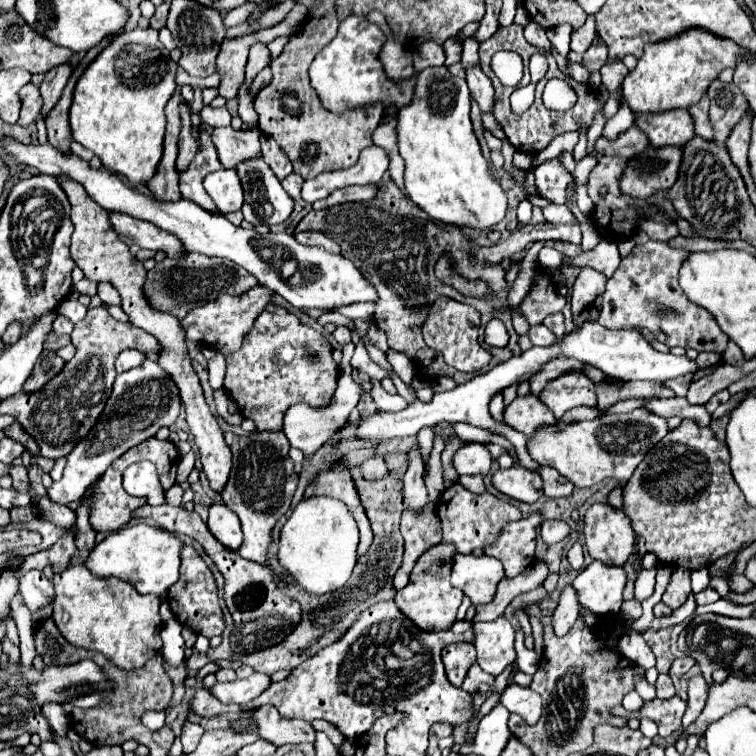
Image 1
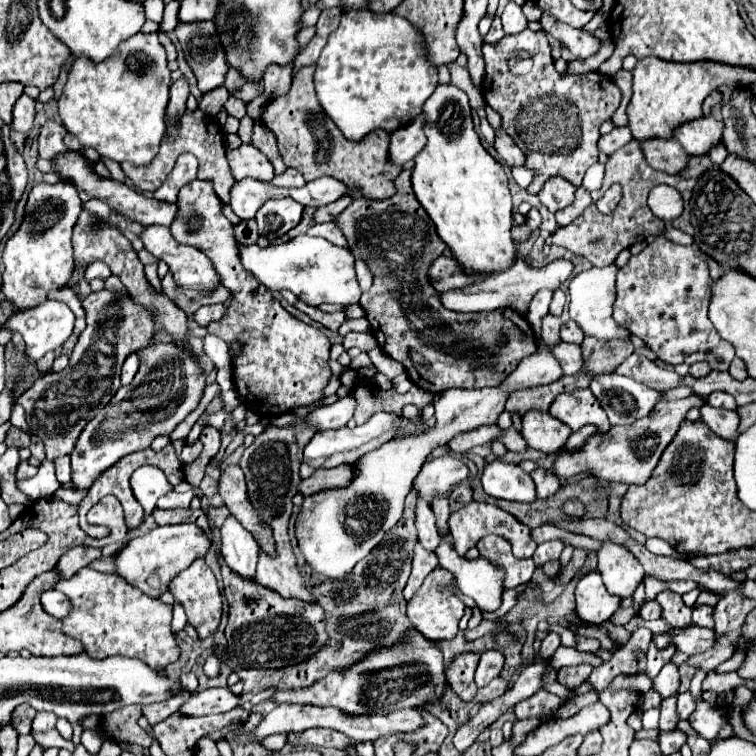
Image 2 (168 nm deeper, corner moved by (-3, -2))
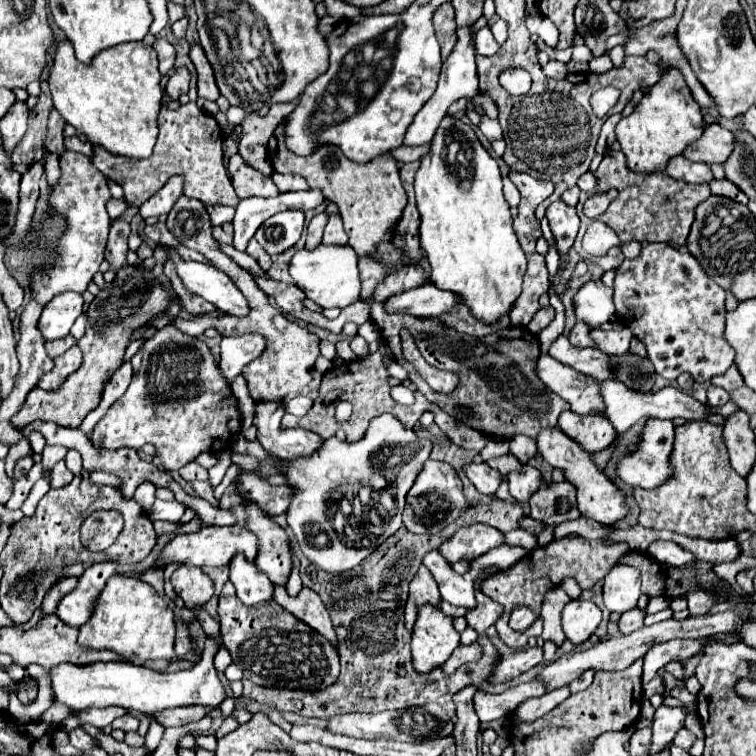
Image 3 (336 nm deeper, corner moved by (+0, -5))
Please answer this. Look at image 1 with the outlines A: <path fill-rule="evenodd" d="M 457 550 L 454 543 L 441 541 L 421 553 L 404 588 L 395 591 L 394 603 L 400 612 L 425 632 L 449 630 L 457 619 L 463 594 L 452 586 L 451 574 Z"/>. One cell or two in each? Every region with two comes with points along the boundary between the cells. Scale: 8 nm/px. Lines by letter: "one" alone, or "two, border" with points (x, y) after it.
A: one

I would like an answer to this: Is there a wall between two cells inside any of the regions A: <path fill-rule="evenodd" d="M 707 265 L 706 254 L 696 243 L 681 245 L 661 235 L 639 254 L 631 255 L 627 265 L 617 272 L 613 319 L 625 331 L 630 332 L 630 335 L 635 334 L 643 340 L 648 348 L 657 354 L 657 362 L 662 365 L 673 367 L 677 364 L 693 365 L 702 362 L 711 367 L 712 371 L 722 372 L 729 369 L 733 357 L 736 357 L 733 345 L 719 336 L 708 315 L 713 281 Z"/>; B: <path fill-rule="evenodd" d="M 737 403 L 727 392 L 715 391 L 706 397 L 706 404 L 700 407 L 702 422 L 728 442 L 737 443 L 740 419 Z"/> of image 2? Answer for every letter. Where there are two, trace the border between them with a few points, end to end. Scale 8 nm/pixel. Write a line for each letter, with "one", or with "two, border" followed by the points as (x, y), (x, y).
A: one
B: two, border (706, 403), (714, 407), (736, 410)

